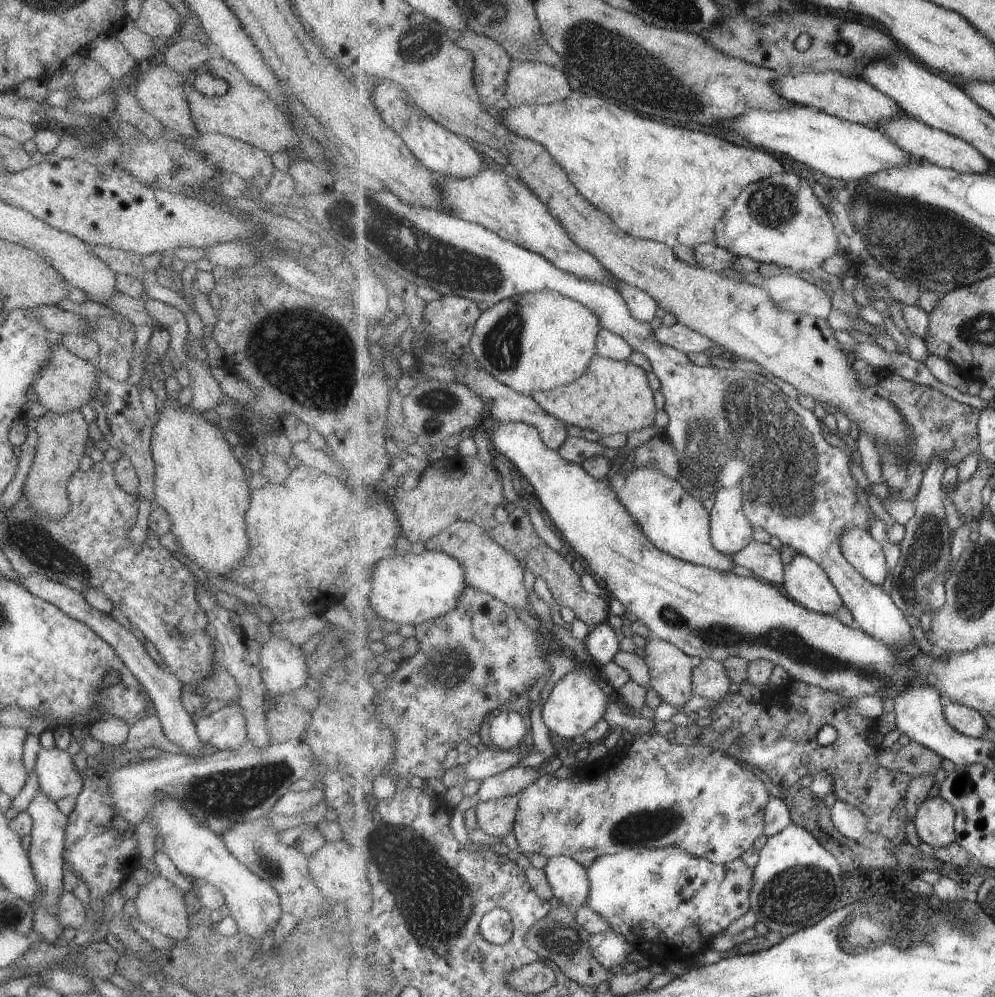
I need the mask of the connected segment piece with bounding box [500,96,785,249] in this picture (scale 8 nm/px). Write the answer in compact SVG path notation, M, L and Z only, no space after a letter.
M581 96L581 98L577 98L577 100L562 100L561 102L554 102L553 104L532 104L529 106L518 106L517 108L509 106L508 109L503 112L501 111L500 114L505 115L506 125L508 128L511 128L517 136L535 140L535 142L539 142L541 146L545 146L545 148L551 152L553 158L555 158L555 162L557 162L559 166L563 166L563 170L568 173L571 182L577 186L579 192L581 192L589 202L599 207L599 210L605 212L607 216L611 216L615 224L617 224L623 232L627 232L627 234L631 234L631 236L635 238L651 239L667 244L667 246L671 248L675 248L675 246L679 246L679 244L684 244L693 249L701 243L714 244L715 226L717 226L719 220L723 220L723 216L727 214L731 200L737 198L739 192L741 192L745 186L749 186L749 184L753 184L753 182L759 182L759 180L763 180L763 178L769 178L769 176L773 176L773 174L781 174L781 172L785 170L783 164L781 164L773 154L765 150L756 150L755 148L747 148L747 146L735 146L735 144L731 144L731 142L727 142L727 140L723 140L723 138L719 138L719 136L711 136L711 134L705 134L705 132L693 132L693 130L689 130L689 128L667 126L667 124L661 124L661 122L657 122L657 120L653 120L653 118L647 118L647 116L639 114L637 110L625 110L625 108L615 106L615 104L609 104L609 102L605 102L603 98L599 98L599 96Z

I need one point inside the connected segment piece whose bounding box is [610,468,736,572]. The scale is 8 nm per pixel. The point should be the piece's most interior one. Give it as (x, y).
(675, 520)

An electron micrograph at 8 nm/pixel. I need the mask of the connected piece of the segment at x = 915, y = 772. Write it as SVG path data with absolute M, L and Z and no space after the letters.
M910 741L898 752L882 746L879 751L879 764L887 770L895 770L909 774L912 778L919 778L919 776L933 776L941 768L943 757L930 747Z

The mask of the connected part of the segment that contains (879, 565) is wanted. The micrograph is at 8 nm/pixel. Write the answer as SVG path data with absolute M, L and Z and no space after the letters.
M851 528L841 536L841 548L845 558L863 576L875 584L881 586L887 580L889 568L887 558L883 550L883 542L877 542L869 530L865 528Z

